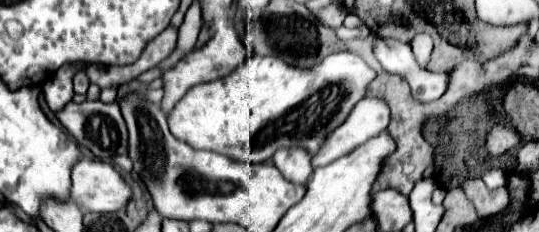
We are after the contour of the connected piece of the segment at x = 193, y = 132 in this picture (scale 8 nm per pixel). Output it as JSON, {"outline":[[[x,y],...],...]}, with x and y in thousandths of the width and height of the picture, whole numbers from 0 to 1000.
{"outline":[[[655,228],[607,237],[588,289],[577,289],[573,306],[536,289],[536,272],[518,246],[469,237],[421,332],[354,375],[354,392],[343,401],[343,427],[336,427],[310,496],[310,522],[317,573],[354,634],[417,659],[451,703],[488,703],[503,685],[521,634],[566,634],[566,651],[584,668],[614,565],[622,565],[647,504],[655,461],[681,409],[692,341],[696,306]]]}

